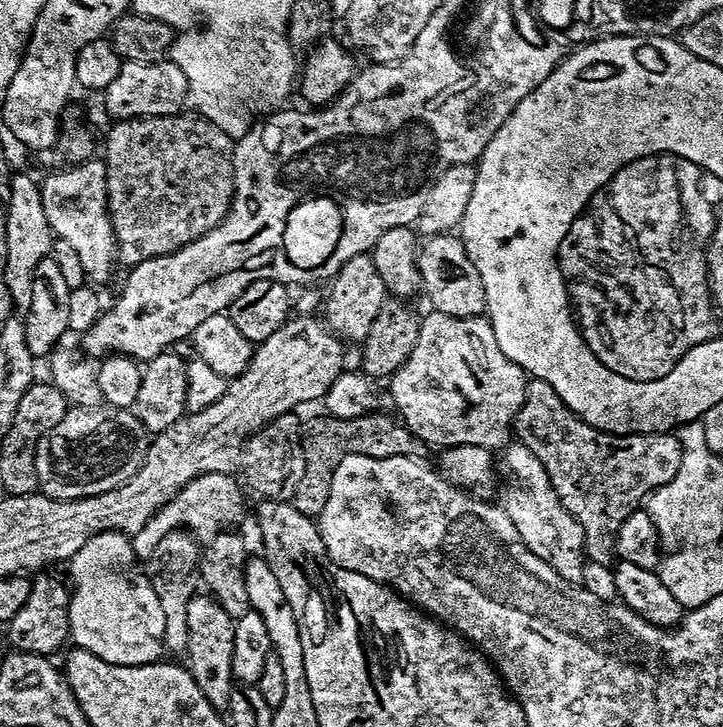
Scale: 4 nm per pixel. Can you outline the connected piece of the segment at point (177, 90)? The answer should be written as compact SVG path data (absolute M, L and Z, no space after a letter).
M170 58L158 62L123 61L118 74L102 93L104 108L113 121L142 118L143 116L176 116L185 111L188 98L186 74Z

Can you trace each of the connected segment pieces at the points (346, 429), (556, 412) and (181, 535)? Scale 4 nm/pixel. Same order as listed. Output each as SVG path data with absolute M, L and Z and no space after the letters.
M383 411L366 412L358 418L346 418L339 420L329 414L312 416L303 421L300 429L300 445L304 455L304 469L302 470L302 482L298 482L298 490L294 490L290 503L302 514L313 518L319 518L326 506L326 498L330 494L330 482L338 462L349 452L360 450L390 450L394 456L419 457L422 449L422 441L405 428L403 423L395 415L384 416Z
M535 378L528 380L514 436L542 462L554 494L582 526L587 559L607 565L613 563L614 537L622 522L656 489L674 478L682 459L679 438L671 431L603 432L569 410L550 382Z
M181 530L171 532L158 542L156 552L146 561L148 580L154 586L154 594L158 594L158 602L162 605L162 614L166 617L164 646L170 653L187 653L188 650L188 618L186 608L190 606L192 597L198 592L198 573L202 555L201 541L191 532Z

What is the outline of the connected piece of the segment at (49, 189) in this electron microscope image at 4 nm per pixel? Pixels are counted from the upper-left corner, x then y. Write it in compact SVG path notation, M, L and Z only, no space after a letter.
M93 158L52 170L40 184L42 210L50 222L55 239L67 242L78 254L82 270L89 281L104 284L112 276L112 263L117 263L116 239L108 217L108 166L103 159Z

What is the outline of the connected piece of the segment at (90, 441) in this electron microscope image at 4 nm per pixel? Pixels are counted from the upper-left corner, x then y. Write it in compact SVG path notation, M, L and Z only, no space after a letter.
M111 406L69 407L62 422L58 422L42 442L38 442L36 469L39 491L54 500L77 500L114 490L142 466L149 443L150 434L135 411Z

